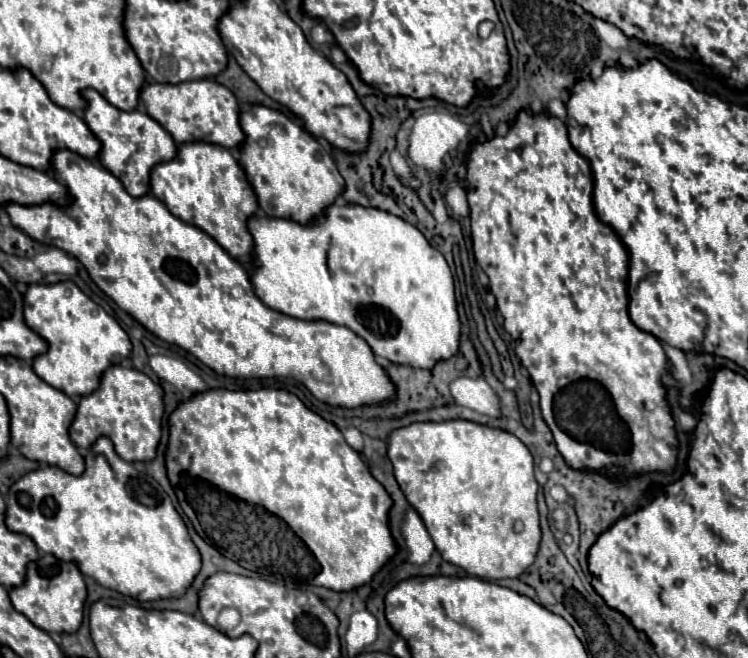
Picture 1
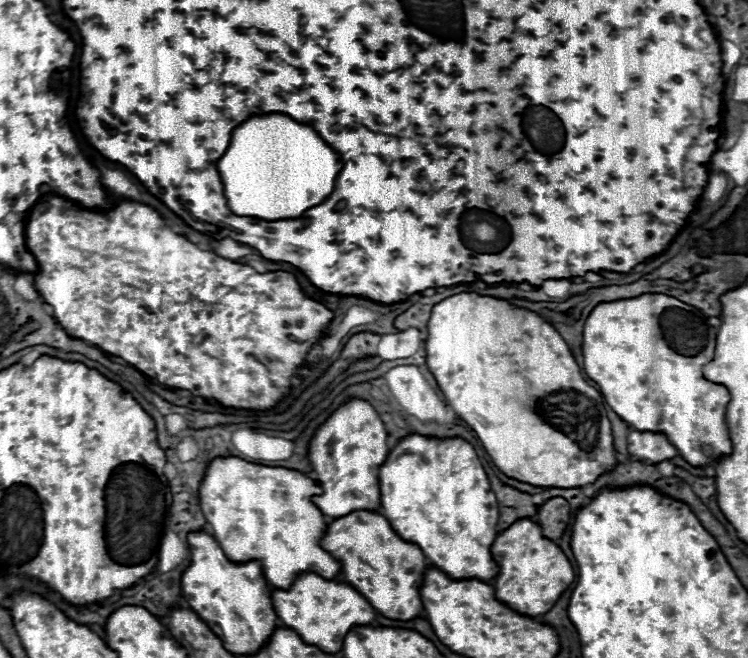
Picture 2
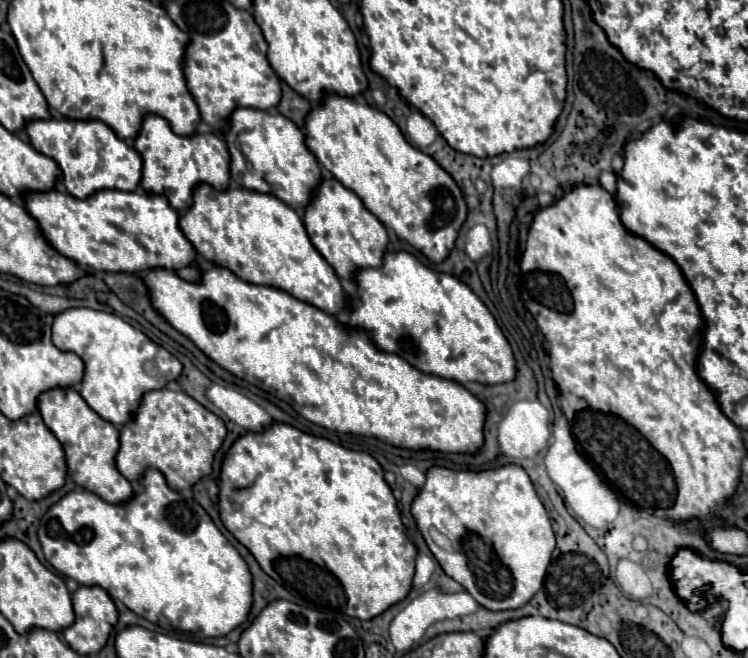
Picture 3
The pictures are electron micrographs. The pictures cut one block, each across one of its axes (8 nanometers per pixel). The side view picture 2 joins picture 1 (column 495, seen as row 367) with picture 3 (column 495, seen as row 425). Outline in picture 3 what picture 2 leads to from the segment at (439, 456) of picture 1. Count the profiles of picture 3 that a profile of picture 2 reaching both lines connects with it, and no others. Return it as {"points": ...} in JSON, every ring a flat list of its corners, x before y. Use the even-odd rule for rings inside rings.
{"points":[[506,464,492,470,472,472,472,470,450,470,432,466,426,472,426,484,418,490,412,502,412,516,416,528,428,544,430,552,440,562,440,568,460,582,474,600,488,610,510,610,522,608,540,588,554,552,554,532,548,512,526,474,518,464],[430,530,438,530,450,540,450,548,438,546]]}

